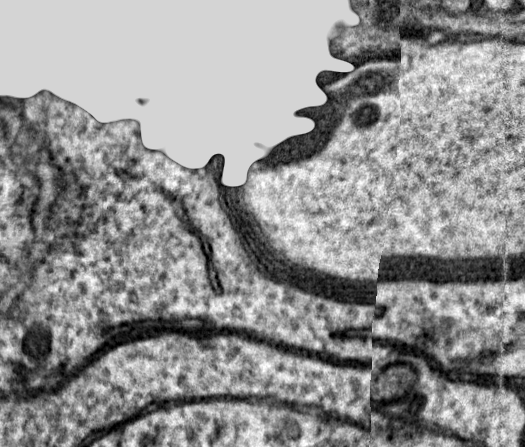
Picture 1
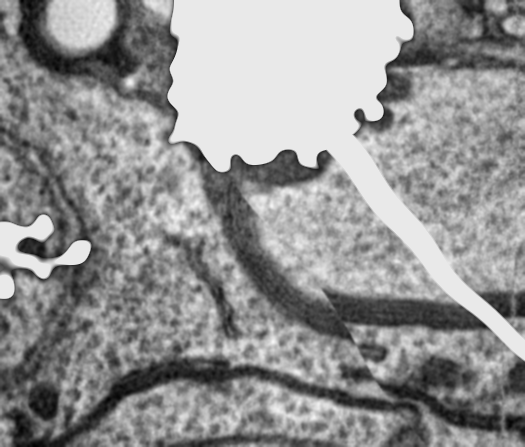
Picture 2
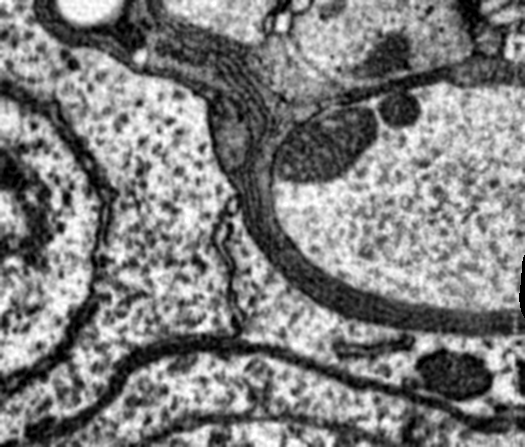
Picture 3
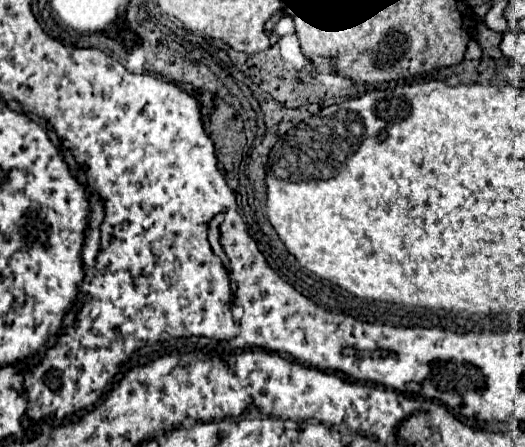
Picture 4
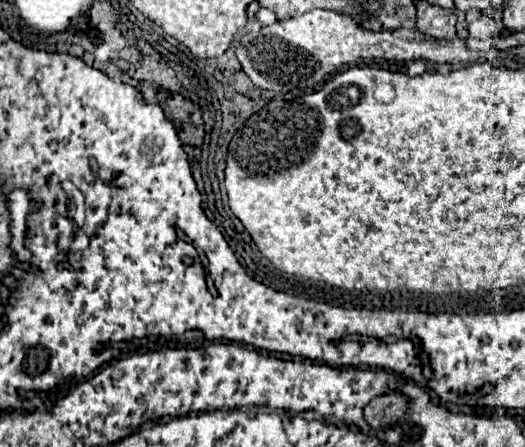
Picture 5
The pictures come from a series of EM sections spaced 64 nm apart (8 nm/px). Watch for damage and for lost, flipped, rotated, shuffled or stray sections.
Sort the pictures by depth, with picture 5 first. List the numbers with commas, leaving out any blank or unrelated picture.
5, 1, 2, 4, 3

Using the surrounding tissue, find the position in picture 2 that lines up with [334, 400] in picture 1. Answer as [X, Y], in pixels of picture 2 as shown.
[346, 439]

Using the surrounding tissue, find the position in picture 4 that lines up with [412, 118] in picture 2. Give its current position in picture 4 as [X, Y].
[409, 139]

